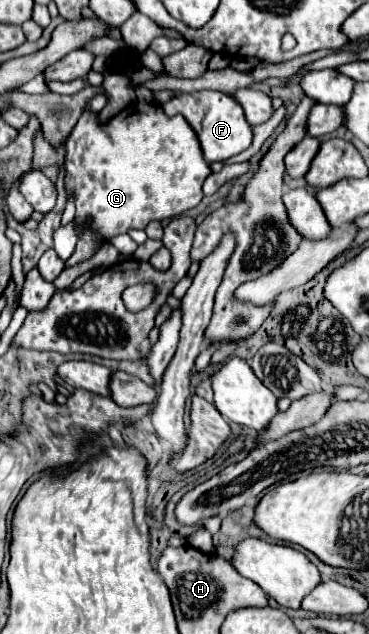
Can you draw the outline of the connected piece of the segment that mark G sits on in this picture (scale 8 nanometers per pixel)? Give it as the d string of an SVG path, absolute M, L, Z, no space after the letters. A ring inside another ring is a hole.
M132 103L106 125L98 123L96 113L84 113L66 141L64 169L68 193L76 193L78 233L82 233L84 223L90 219L98 241L110 241L132 227L144 229L150 221L170 219L196 207L204 197L202 183L212 173L210 163L202 159L202 147L198 147L198 137L190 131L190 123L182 115L164 115L156 103Z

